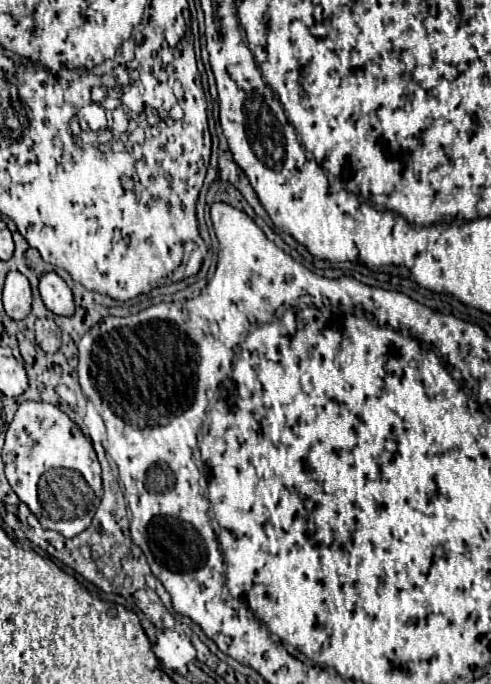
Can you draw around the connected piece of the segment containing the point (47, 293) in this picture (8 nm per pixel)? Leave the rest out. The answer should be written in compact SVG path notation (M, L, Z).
M45 273L39 281L39 293L49 311L55 315L73 315L73 295L57 273Z

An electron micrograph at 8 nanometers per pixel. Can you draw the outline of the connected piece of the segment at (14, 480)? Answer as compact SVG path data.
M23 401L7 429L3 463L9 485L45 529L53 529L63 537L75 537L89 527L101 501L101 467L91 441L61 409L43 401Z

